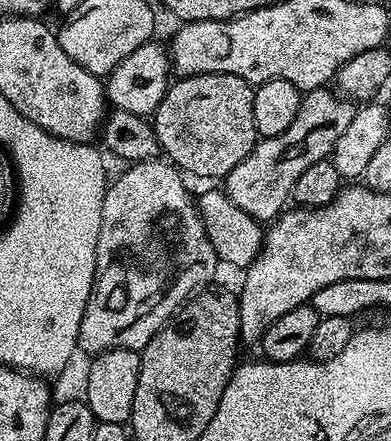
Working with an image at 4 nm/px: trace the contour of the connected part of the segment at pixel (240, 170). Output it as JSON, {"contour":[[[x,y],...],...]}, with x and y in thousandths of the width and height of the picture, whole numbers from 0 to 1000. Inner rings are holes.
{"contour":[[[824,200],[788,206],[770,224],[765,254],[744,277],[744,290],[701,313],[668,313],[647,342],[575,397],[575,438],[609,472],[632,481],[632,490],[655,494],[660,506],[685,506],[731,474],[754,426],[754,408],[765,408],[765,399],[785,390],[795,372],[841,358],[859,336],[867,308],[875,308],[898,281],[908,252],[905,234],[870,211],[844,204]]]}

